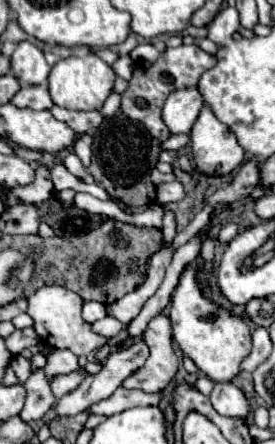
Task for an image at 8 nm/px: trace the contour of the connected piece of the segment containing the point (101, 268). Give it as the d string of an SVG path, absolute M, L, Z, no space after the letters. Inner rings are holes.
M106 219L96 231L82 237L50 237L38 241L32 247L32 259L36 265L34 277L28 285L28 291L34 291L42 285L64 285L66 289L76 291L84 301L100 301L110 305L134 291L144 277L144 261L162 247L162 231L154 227L136 227L116 219ZM132 259L140 261L140 275L130 275L128 263Z

